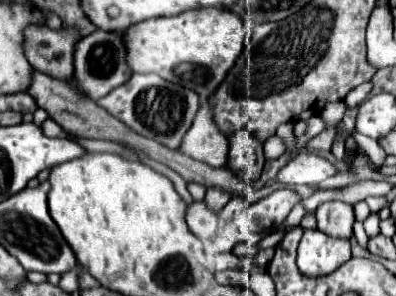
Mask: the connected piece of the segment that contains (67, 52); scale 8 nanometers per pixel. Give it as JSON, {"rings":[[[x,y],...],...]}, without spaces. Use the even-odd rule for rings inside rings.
{"rings":[[[28,25],[24,29],[24,55],[28,63],[56,79],[68,79],[74,73],[74,45],[80,41],[76,27],[50,29],[46,25]]]}

